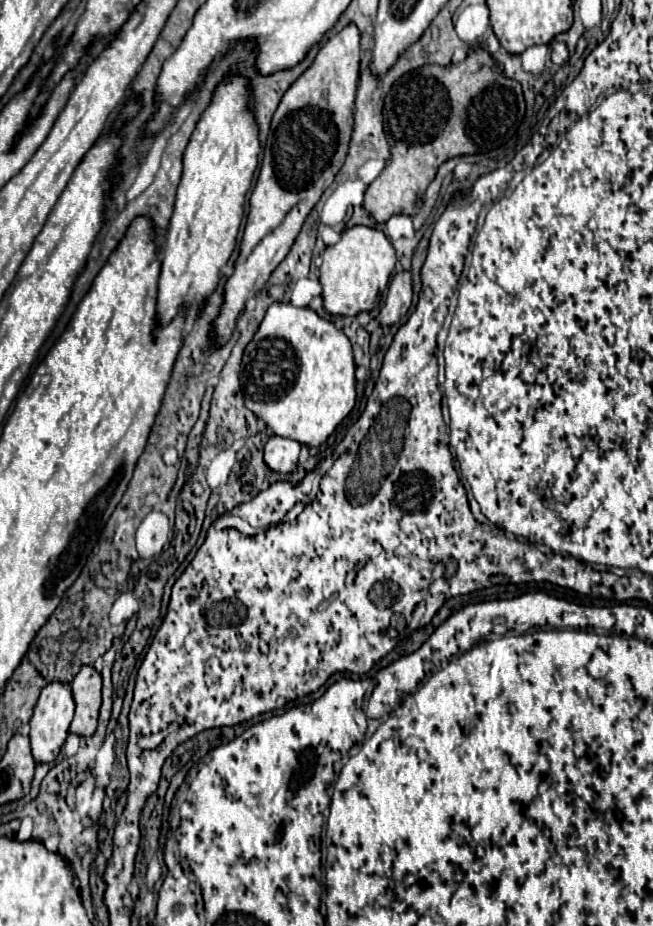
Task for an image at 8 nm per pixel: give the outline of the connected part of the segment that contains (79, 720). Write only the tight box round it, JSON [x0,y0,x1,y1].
[70,665,102,735]

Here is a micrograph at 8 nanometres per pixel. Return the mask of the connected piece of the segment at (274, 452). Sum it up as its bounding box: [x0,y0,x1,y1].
[264,435,300,473]

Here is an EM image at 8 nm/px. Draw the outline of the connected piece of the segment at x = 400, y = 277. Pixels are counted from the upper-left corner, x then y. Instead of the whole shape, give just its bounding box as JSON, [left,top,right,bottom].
[380,271,412,327]

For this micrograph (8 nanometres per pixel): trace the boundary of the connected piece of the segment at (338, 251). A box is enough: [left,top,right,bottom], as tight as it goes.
[320,225,396,315]

